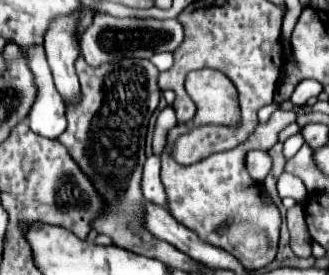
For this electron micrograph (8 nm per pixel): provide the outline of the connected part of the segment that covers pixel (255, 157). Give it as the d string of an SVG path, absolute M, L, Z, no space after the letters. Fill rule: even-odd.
M249 151L247 153L247 169L253 173L253 179L261 185L267 173L271 171L271 157L267 151Z

